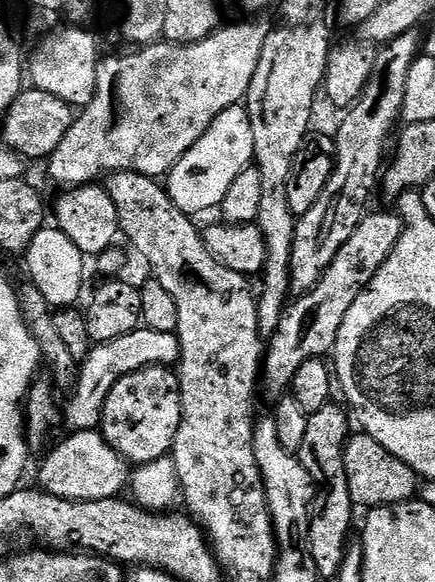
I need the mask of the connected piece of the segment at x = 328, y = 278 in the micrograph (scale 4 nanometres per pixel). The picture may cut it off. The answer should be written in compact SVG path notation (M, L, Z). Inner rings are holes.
M368 212L361 219L357 231L349 235L349 243L337 251L337 259L329 263L325 275L309 292L296 296L283 310L281 323L277 323L277 331L266 342L261 362L261 381L271 393L283 395L290 390L293 375L304 363L314 357L326 358L334 350L337 331L341 331L341 323L345 323L345 315L349 315L349 307L367 289L367 284L381 271L385 259L397 247L403 234L403 218L398 212Z

